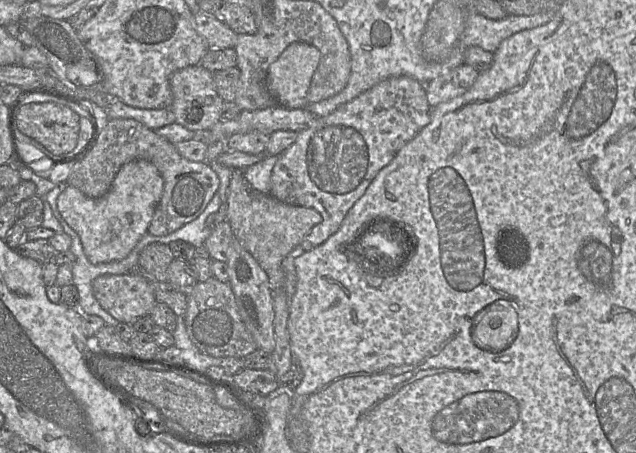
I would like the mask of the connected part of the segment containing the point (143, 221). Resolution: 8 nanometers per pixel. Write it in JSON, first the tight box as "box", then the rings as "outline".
{"box":[57,160,164,265],"outline":[[[134,160],[132,162],[125,164],[119,170],[119,172],[117,173],[111,185],[110,190],[102,198],[99,198],[99,199],[89,198],[86,195],[84,195],[80,190],[72,186],[67,186],[65,190],[57,198],[57,208],[61,216],[63,217],[63,219],[66,221],[66,223],[78,234],[81,240],[84,254],[89,260],[89,262],[94,265],[98,265],[102,263],[110,263],[110,262],[119,261],[126,258],[130,254],[130,252],[133,250],[133,248],[136,246],[136,244],[139,242],[139,240],[147,233],[149,224],[151,223],[155,210],[161,200],[163,187],[164,187],[164,180],[161,174],[159,173],[158,169],[151,162],[147,160]]]}

